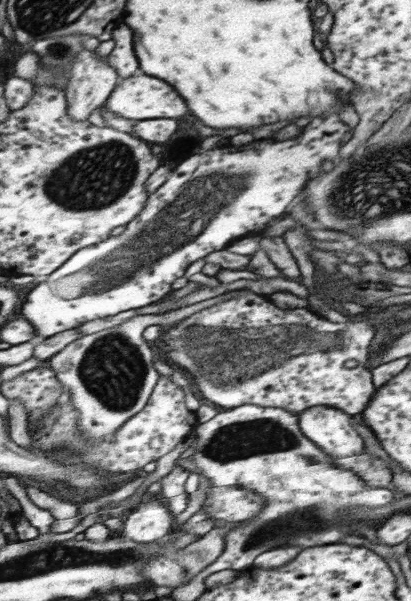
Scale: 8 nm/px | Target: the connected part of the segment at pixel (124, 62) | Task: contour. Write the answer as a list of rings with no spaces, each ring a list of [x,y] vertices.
[[[122,21],[120,27],[112,31],[112,35],[114,35],[112,39],[116,41],[116,47],[108,56],[108,61],[112,67],[118,69],[120,78],[124,79],[138,69],[138,62],[132,50],[132,34],[128,25]]]

